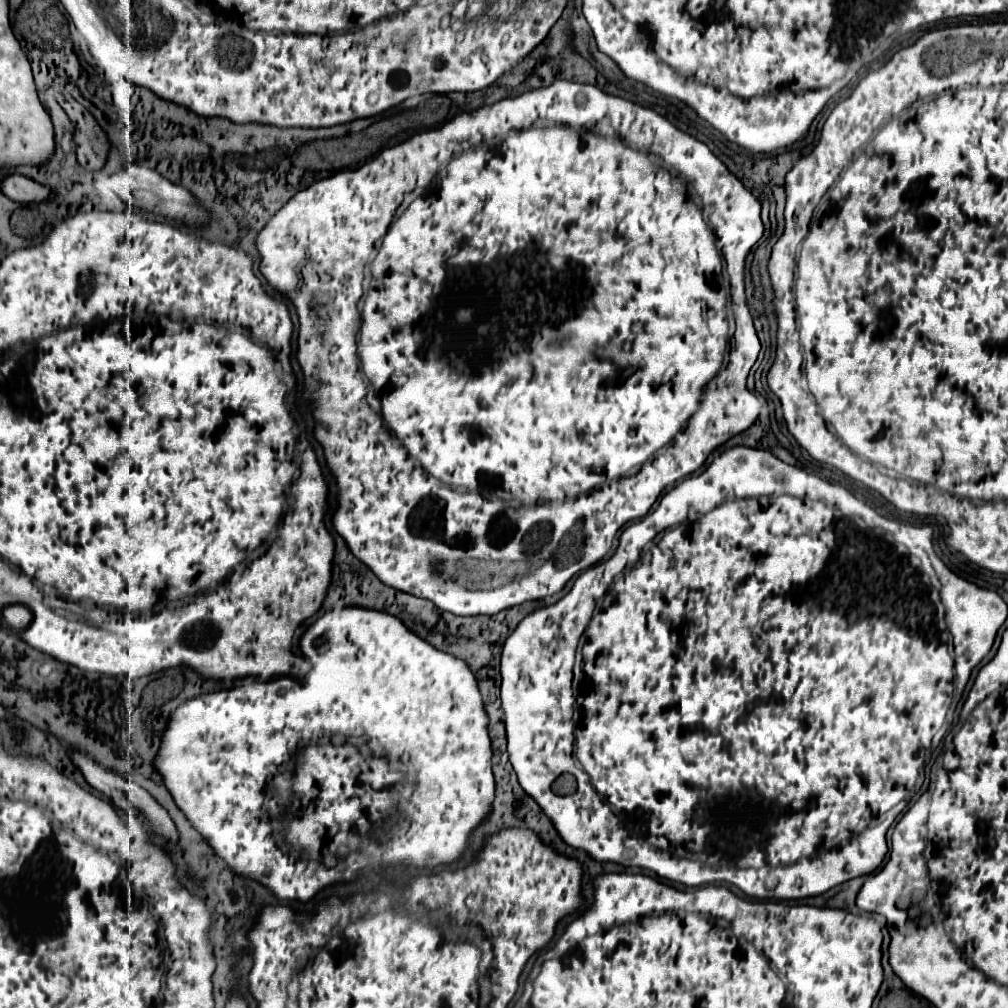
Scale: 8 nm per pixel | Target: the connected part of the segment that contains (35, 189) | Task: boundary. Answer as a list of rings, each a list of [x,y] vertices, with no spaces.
[[[7,174],[1,180],[1,190],[15,202],[41,202],[51,196],[51,190],[33,182],[23,174]]]

